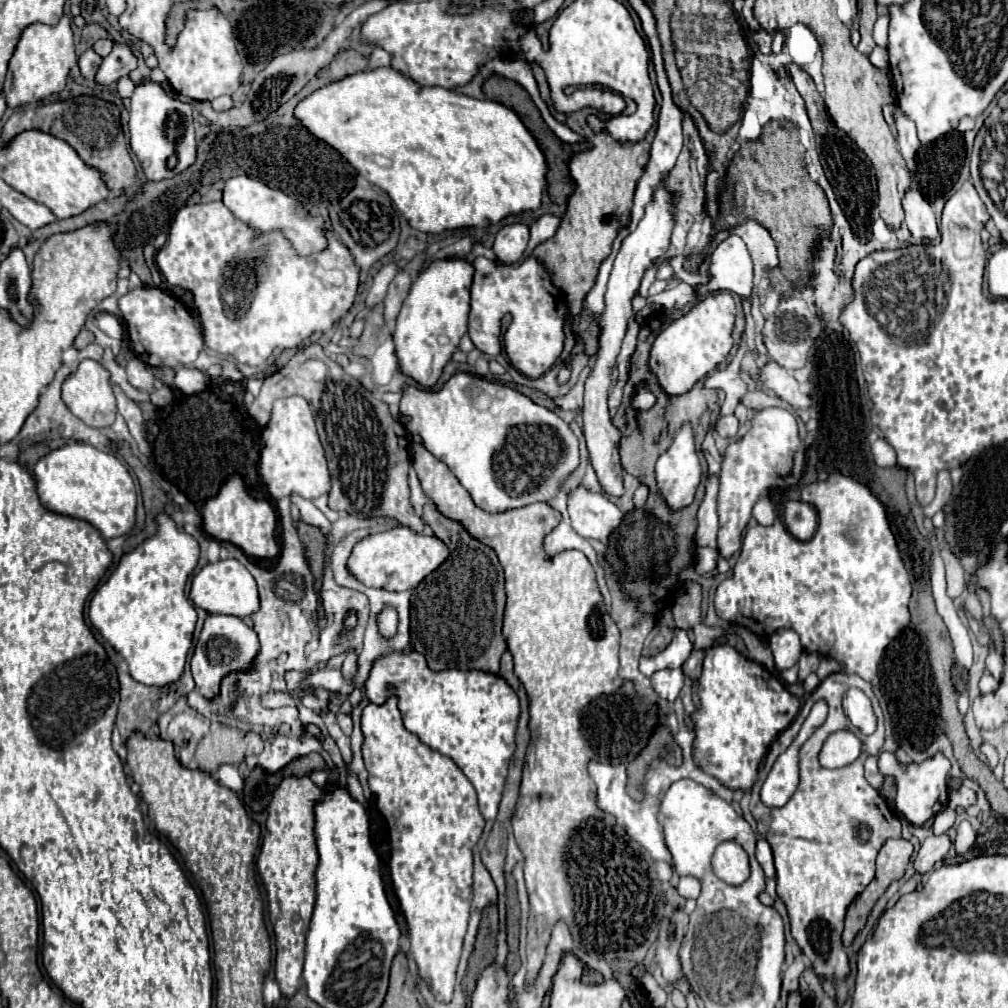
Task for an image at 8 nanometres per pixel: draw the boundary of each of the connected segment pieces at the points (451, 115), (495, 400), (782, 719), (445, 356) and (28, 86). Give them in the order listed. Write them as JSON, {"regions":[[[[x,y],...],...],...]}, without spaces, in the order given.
{"regions":[[[[378,67],[320,87],[296,105],[294,117],[316,139],[334,147],[364,179],[386,191],[418,231],[442,233],[444,229],[482,227],[498,223],[506,215],[540,207],[546,175],[544,153],[520,117],[502,103],[474,99],[438,85],[422,87],[394,67]]],[[[454,373],[440,391],[418,389],[406,383],[400,399],[400,415],[408,417],[404,423],[406,431],[412,435],[418,433],[424,447],[452,469],[458,481],[472,495],[474,503],[488,513],[554,499],[558,487],[564,485],[564,481],[580,465],[578,439],[566,421],[562,421],[554,411],[536,405],[530,397],[516,389],[470,373]]],[[[714,645],[706,653],[698,697],[702,705],[694,715],[694,761],[722,785],[730,789],[750,789],[758,779],[758,765],[770,743],[794,721],[800,701],[776,675],[746,659],[730,645]]],[[[446,257],[432,261],[412,283],[408,297],[394,327],[396,355],[402,373],[410,375],[424,387],[434,387],[442,375],[444,365],[458,347],[460,337],[466,333],[468,325],[468,293],[472,283],[474,267],[472,261],[462,257]]],[[[64,13],[64,17],[56,25],[42,25],[42,23],[28,25],[22,31],[16,51],[8,63],[8,75],[4,83],[4,95],[8,105],[18,107],[18,105],[42,101],[62,91],[70,67],[74,63],[76,63],[76,55],[74,55],[74,35],[72,35],[72,13]]]]}

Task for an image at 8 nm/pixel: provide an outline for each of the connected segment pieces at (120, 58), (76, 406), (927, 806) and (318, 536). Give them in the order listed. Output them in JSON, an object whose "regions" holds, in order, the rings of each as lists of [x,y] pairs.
{"regions":[[[[114,43],[110,55],[104,57],[96,73],[96,81],[110,85],[118,81],[122,75],[128,75],[132,69],[136,69],[136,65],[138,65],[136,55],[128,43]]],[[[92,359],[80,361],[78,369],[70,373],[62,385],[62,401],[78,419],[82,419],[90,427],[100,429],[100,427],[110,427],[114,423],[116,399],[112,393],[110,375],[98,361],[92,361]]],[[[882,751],[878,755],[878,769],[882,775],[890,775],[896,779],[896,809],[912,823],[912,825],[924,825],[928,819],[932,819],[936,813],[940,813],[948,805],[948,773],[950,773],[950,761],[944,753],[936,753],[922,763],[900,763],[894,753]]],[[[296,521],[296,527],[298,527],[298,533],[300,533],[300,539],[306,547],[306,555],[308,555],[308,561],[310,561],[310,569],[314,573],[315,589],[320,592],[322,569],[324,569],[324,549],[326,549],[326,535],[314,527],[314,525],[308,525],[304,521]]]]}

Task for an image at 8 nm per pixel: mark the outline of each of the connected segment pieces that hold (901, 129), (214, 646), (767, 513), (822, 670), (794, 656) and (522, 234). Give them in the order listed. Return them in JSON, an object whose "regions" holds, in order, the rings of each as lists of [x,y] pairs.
{"regions":[[[[894,103],[894,121],[896,121],[896,129],[898,129],[898,149],[904,155],[904,159],[910,159],[916,155],[920,141],[916,135],[914,121],[906,119],[906,115],[902,115],[902,109],[898,107],[898,103]]],[[[208,613],[204,627],[202,627],[202,633],[198,637],[198,643],[194,647],[192,659],[190,659],[196,689],[208,699],[214,697],[218,693],[220,679],[230,671],[238,671],[238,669],[248,667],[256,653],[258,653],[258,637],[240,617]]],[[[764,495],[758,499],[758,503],[754,505],[754,517],[760,525],[772,525],[774,521],[774,505],[770,503],[770,499]]],[[[822,659],[816,675],[818,675],[818,679],[822,681],[822,679],[826,679],[828,675],[838,673],[838,671],[840,671],[840,663],[838,663],[838,661],[834,661],[834,659]]],[[[778,629],[776,633],[772,633],[768,643],[774,655],[774,663],[780,671],[798,663],[802,655],[802,643],[800,635],[794,629]]],[[[510,223],[502,227],[492,245],[498,261],[506,265],[516,263],[528,245],[528,237],[530,237],[530,227],[524,223]]]]}

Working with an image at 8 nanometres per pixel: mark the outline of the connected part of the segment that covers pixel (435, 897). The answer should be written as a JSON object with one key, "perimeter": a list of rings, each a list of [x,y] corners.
{"perimeter":[[[390,695],[382,705],[368,703],[362,711],[360,725],[364,735],[362,755],[370,773],[368,785],[374,793],[376,809],[388,821],[390,829],[390,875],[408,923],[410,951],[416,959],[420,977],[428,983],[432,993],[446,1003],[452,999],[456,967],[468,925],[468,911],[472,901],[472,847],[478,843],[484,829],[476,791],[450,757],[432,751],[414,733],[406,731],[402,713],[398,711],[396,695]]]}

